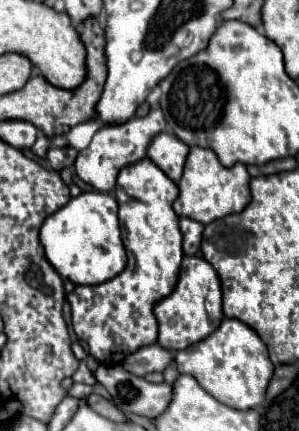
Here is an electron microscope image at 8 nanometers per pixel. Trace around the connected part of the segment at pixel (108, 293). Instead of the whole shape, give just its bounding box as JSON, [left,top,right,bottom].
[67,158,181,366]

